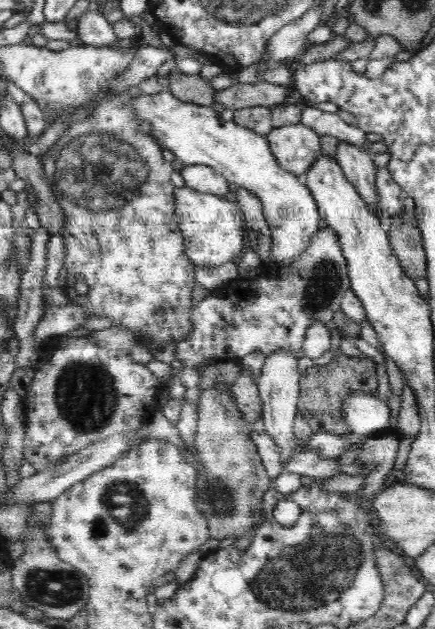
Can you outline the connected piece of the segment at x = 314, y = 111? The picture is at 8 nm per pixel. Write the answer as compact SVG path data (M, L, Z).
M317 107L305 108L301 112L300 123L313 129L320 137L333 136L340 142L355 145L371 154L371 143L367 141L367 132L359 129L358 126L346 124L336 113L323 112Z

